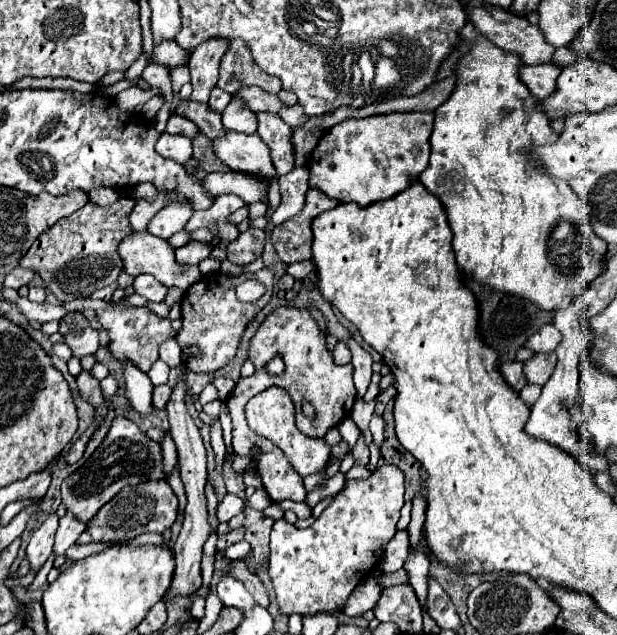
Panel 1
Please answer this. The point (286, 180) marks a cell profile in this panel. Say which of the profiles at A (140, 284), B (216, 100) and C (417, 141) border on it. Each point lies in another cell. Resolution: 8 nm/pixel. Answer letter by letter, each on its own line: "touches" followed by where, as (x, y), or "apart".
A: apart
B: apart
C: touches (308, 176)

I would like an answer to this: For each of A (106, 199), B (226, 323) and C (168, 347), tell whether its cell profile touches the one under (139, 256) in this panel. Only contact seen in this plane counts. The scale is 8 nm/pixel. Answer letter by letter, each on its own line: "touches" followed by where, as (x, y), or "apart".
A: apart
B: touches (194, 283)
C: apart

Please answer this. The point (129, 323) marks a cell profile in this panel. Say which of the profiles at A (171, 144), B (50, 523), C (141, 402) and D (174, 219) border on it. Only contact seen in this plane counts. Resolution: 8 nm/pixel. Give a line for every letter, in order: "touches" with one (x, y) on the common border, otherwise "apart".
A: apart
B: apart
C: touches (134, 364)
D: apart

